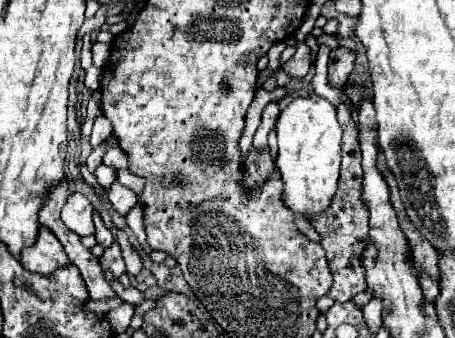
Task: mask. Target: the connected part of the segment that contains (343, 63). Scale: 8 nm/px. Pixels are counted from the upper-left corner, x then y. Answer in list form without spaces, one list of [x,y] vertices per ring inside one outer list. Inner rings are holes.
[[[338,47],[330,51],[330,63],[328,63],[328,83],[340,91],[346,89],[348,75],[354,67],[354,53],[346,47]]]

